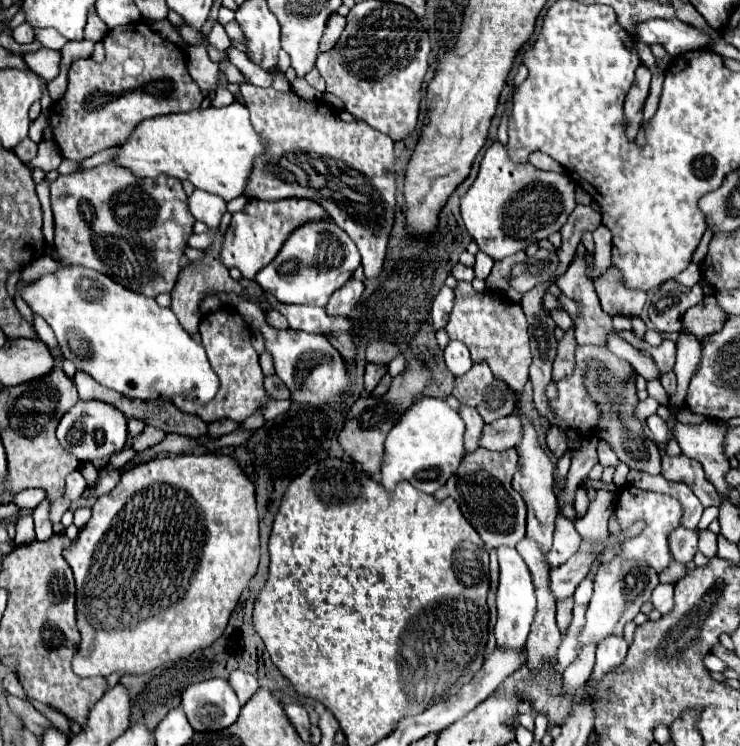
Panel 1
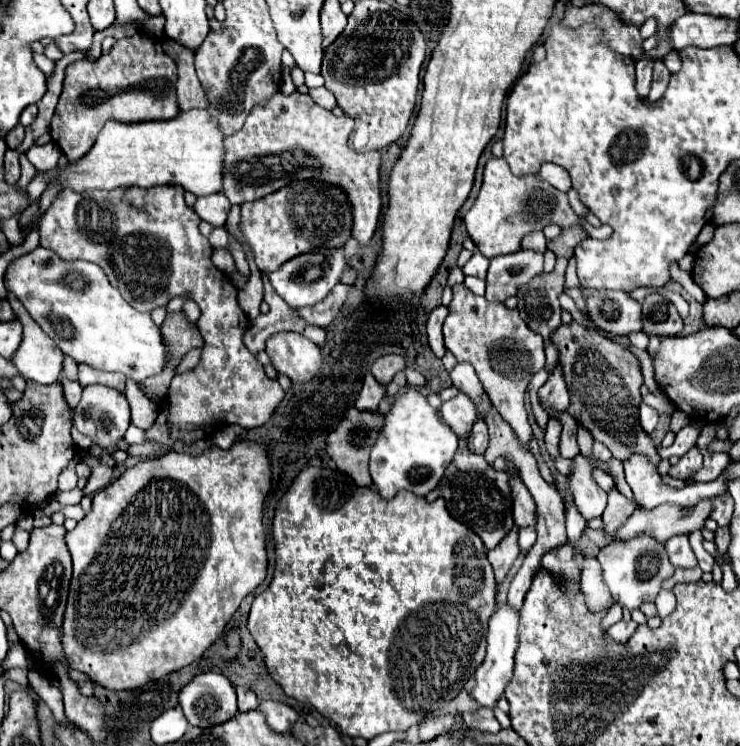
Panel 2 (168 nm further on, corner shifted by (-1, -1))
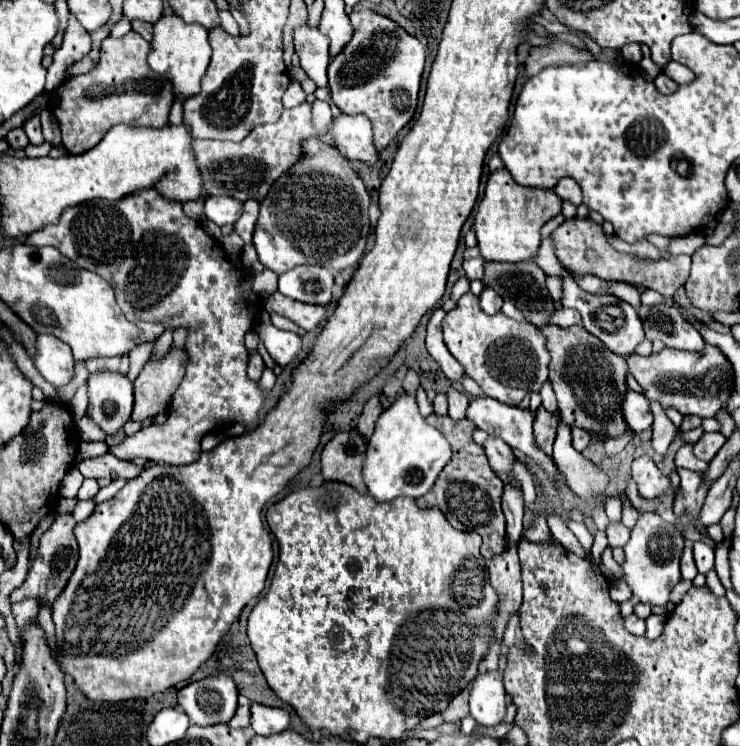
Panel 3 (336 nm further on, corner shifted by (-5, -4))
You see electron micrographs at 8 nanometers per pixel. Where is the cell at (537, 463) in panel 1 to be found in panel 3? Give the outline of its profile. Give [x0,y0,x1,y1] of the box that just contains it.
[443,292,551,406]

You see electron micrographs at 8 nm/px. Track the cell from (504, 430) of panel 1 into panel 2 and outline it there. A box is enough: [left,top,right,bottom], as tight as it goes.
[469,421,487,453]

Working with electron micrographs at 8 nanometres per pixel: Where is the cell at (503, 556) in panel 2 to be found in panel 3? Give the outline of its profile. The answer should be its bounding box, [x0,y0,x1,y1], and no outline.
[503,480,523,546]

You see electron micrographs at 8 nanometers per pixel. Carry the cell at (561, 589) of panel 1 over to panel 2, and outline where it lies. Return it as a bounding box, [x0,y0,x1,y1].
[611,499,713,543]

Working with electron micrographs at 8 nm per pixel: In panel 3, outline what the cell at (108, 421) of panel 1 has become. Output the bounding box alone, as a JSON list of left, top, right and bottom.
[87,374,133,434]

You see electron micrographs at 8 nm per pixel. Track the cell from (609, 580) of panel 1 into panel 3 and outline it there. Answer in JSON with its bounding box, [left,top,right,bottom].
[621,514,683,606]

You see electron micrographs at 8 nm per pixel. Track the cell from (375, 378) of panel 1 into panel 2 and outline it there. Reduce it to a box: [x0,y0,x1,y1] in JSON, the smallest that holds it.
[355,373,385,411]

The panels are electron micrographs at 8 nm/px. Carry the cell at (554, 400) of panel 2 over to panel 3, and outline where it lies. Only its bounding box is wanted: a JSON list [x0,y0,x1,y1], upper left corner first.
[535,406,559,454]

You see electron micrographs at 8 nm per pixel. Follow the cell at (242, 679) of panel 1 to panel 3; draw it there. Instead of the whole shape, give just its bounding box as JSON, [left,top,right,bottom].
[229,696,251,728]

